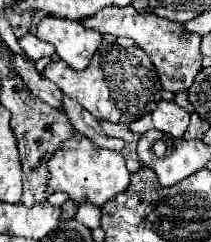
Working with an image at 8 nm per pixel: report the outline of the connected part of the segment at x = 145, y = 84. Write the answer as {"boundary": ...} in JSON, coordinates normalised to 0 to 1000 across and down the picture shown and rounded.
{"boundary":[[[512,182],[436,231],[427,264],[389,298],[360,298],[313,256],[265,248],[237,256],[199,306],[464,496],[616,512],[682,471],[711,471],[711,455],[730,455],[730,438],[768,413],[749,306],[711,240],[654,190],[588,198],[569,182]]]}

